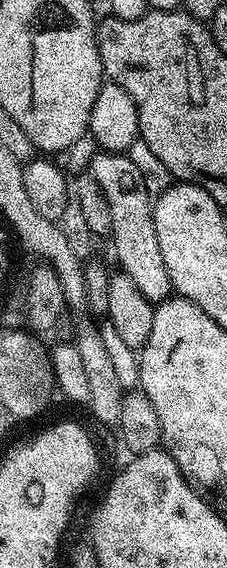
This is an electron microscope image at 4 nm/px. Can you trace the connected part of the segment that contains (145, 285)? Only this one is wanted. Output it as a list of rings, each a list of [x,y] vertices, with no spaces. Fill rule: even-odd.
[[[100,152],[90,166],[94,180],[98,180],[98,188],[106,196],[106,204],[110,204],[110,224],[112,233],[112,250],[116,253],[119,273],[126,275],[134,282],[134,288],[146,296],[153,304],[165,302],[173,297],[172,281],[166,268],[166,260],[162,260],[162,251],[158,249],[158,236],[154,232],[153,195],[148,194],[145,181],[124,152]]]

